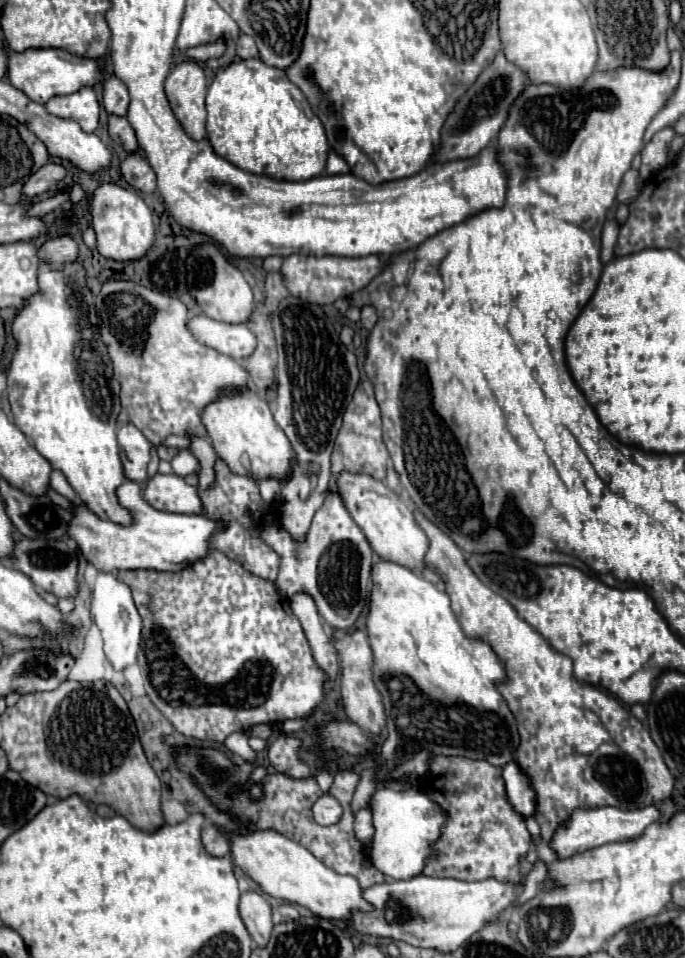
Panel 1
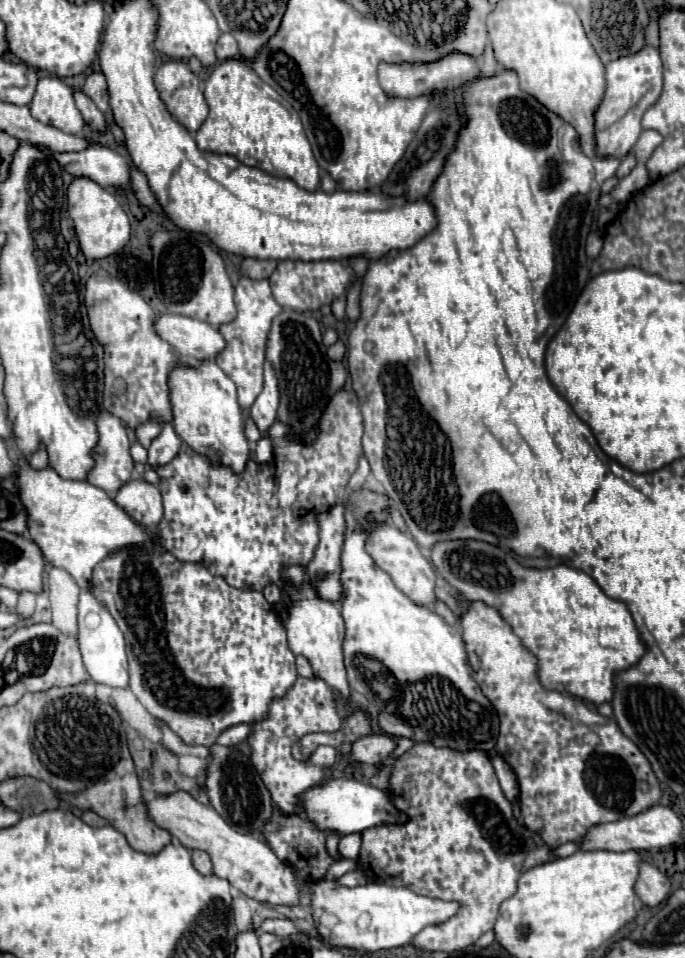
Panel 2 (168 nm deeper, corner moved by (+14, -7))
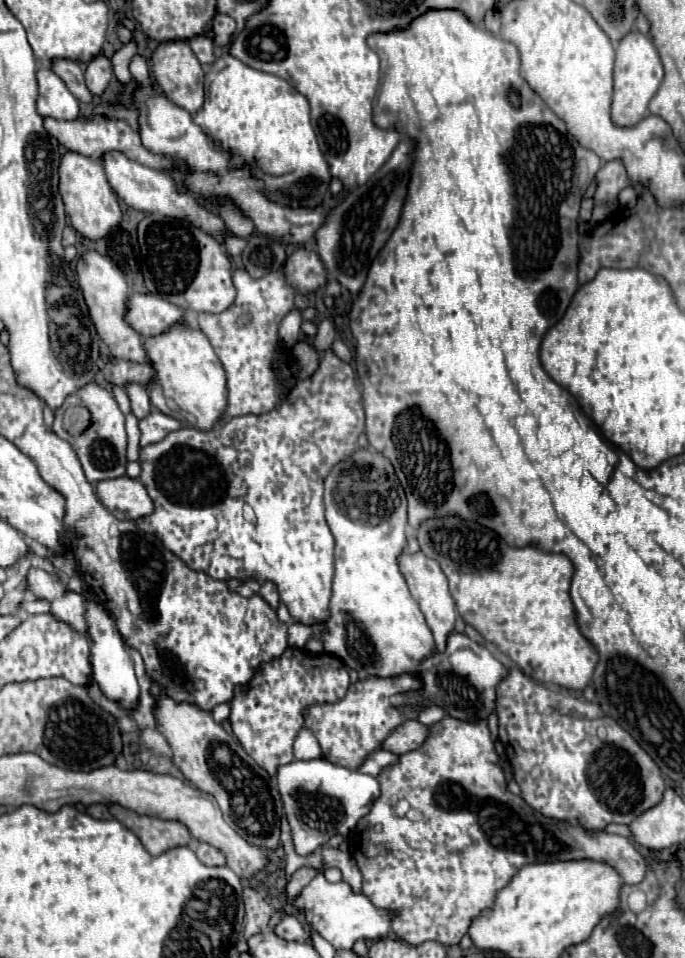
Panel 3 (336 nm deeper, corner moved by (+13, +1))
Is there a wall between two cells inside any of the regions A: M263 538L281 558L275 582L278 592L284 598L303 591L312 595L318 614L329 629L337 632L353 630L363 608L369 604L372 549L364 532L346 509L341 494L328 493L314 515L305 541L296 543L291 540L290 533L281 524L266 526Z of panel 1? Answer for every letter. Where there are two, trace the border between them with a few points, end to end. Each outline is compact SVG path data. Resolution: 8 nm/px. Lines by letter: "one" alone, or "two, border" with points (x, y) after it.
A: one

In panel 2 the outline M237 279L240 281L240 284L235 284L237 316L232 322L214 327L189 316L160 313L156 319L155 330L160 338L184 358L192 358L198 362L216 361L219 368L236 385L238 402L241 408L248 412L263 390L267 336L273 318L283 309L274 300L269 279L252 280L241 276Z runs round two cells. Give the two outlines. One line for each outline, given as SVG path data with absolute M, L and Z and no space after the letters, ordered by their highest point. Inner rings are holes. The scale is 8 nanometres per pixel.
M238 276L240 284L235 284L235 303L237 316L232 322L217 327L226 340L226 348L216 358L219 368L231 378L236 385L238 402L242 409L249 411L256 397L264 386L264 366L267 346L267 336L273 318L282 312L274 300L269 279L252 280Z
M160 313L155 330L184 358L198 362L216 361L227 345L217 327L181 314Z

